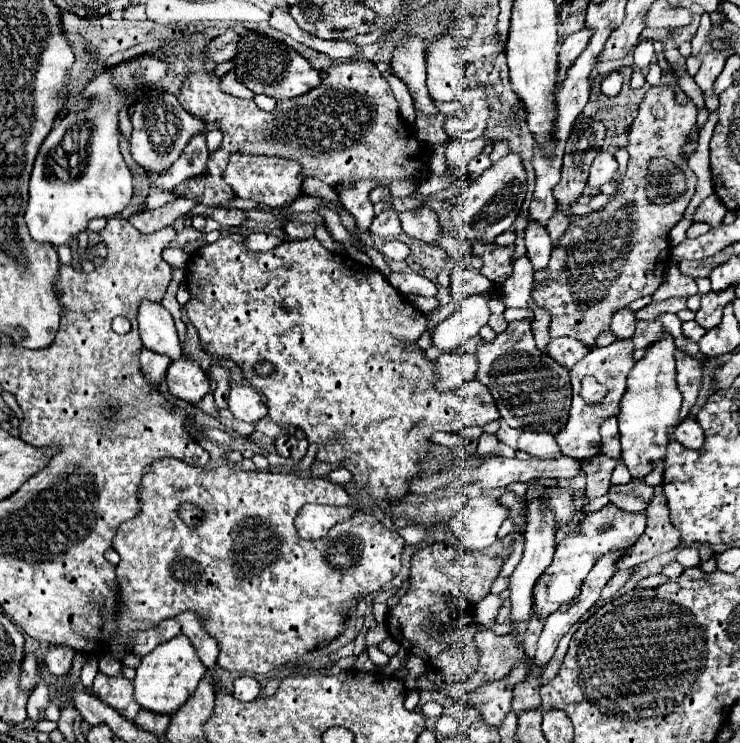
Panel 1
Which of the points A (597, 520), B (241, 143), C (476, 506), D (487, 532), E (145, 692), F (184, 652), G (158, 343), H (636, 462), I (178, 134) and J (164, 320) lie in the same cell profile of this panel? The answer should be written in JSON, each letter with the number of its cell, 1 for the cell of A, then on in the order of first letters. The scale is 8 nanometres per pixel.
{"A":1,"B":2,"C":3,"D":3,"E":4,"F":4,"G":5,"H":6,"I":7,"J":5}

